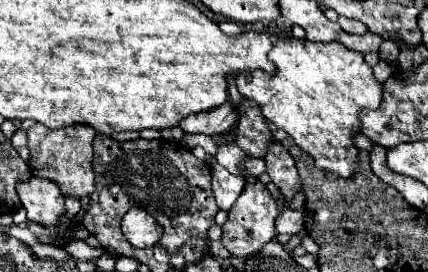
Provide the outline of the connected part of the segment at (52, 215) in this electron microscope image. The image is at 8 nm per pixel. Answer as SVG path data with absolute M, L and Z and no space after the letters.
M31 175L27 181L19 181L17 195L21 205L27 209L27 219L55 233L59 217L65 213L63 193L59 193L59 187L53 181L43 181L43 177Z

